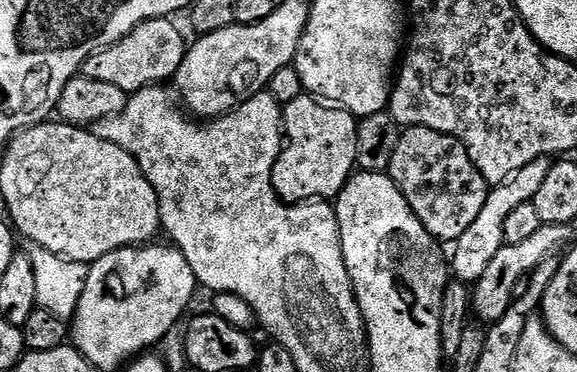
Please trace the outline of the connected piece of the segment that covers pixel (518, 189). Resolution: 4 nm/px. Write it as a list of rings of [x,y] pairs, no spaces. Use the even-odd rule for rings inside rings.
[[[547,159],[535,160],[530,162],[530,166],[518,170],[513,176],[508,177],[501,184],[495,185],[489,191],[486,206],[482,206],[482,210],[478,213],[478,218],[474,218],[470,230],[466,230],[466,234],[462,234],[462,238],[454,241],[456,253],[453,256],[451,253],[450,256],[450,272],[455,279],[472,286],[482,278],[482,274],[486,274],[486,266],[490,266],[494,254],[498,254],[498,250],[505,245],[502,226],[506,223],[506,217],[518,206],[532,202],[534,194],[538,194],[542,182],[546,178],[549,167]]]

